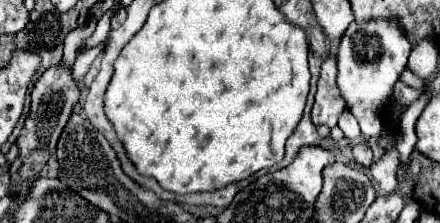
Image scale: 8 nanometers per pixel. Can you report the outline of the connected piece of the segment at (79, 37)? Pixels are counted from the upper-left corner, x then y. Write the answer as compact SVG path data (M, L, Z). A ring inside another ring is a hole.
M85 23L85 25L77 27L75 31L71 31L71 33L65 37L65 53L63 53L63 61L61 61L65 67L71 67L71 65L73 65L77 49L81 47L81 43L83 43L87 37L93 35L93 31L95 31L95 23Z

